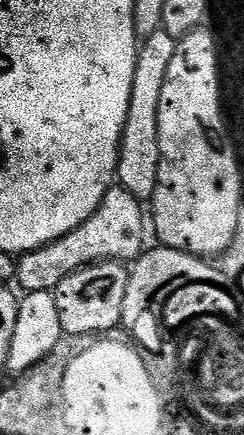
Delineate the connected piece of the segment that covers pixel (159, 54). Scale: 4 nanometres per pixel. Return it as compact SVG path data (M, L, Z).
M161 28L141 41L136 58L136 74L132 74L132 98L128 98L128 118L124 122L122 141L118 147L117 183L128 194L143 202L153 201L160 174L160 93L164 91L164 77L178 40Z

